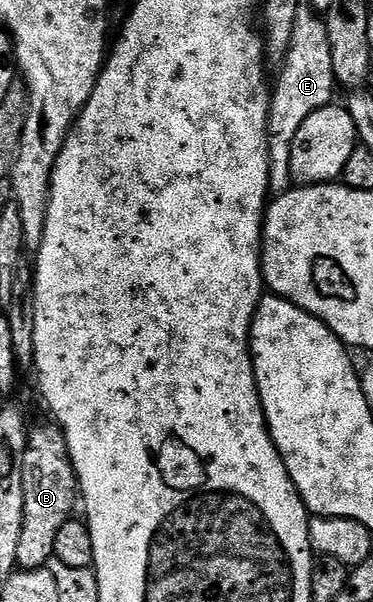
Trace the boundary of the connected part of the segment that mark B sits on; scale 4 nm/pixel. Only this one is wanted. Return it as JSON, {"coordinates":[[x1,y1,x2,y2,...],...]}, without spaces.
{"coordinates":[[55,421,41,423,29,432,29,439,24,443,26,451,22,459,22,481,23,481,23,525,19,538,19,547,16,550,17,567,22,571,39,571,48,568,50,559,55,553,55,541,59,529,67,525,67,521,74,518,73,506,78,506,79,491,77,474,73,471,73,462,69,459,69,446,65,440,61,426]]}

